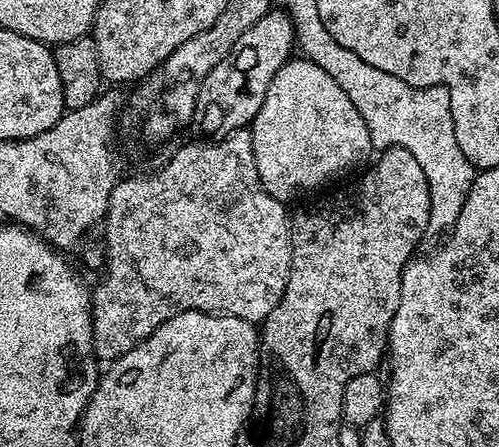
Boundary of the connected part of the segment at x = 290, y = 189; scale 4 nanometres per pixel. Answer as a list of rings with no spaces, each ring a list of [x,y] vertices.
[[[306,59],[286,61],[273,75],[265,103],[261,103],[261,111],[249,128],[257,175],[265,191],[284,203],[291,203],[306,189],[321,188],[373,149],[369,127],[365,127],[365,119],[361,119],[349,95],[317,63]]]

